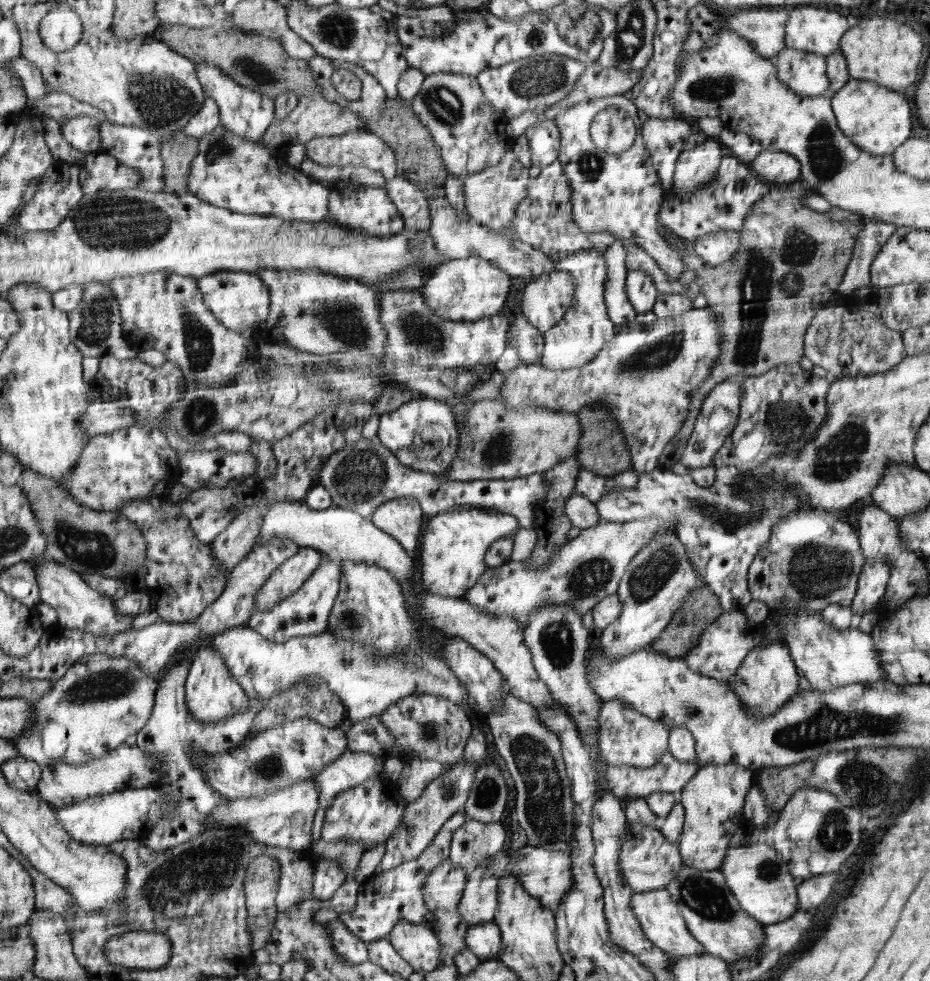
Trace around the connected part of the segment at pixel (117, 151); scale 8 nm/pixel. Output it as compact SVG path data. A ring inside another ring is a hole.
M105 119L102 124L102 137L102 148L106 154L116 158L120 164L124 164L124 167L131 167L140 171L139 176L142 181L138 183L138 187L141 190L148 190L154 194L164 191L166 181L164 181L165 165L161 156L161 143L163 141L161 137L137 126L114 124L108 119Z

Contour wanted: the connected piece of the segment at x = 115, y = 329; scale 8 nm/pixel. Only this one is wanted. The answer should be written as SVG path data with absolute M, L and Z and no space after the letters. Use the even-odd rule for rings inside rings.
M92 281L84 283L82 303L76 305L70 316L70 335L72 343L80 348L83 356L114 356L119 359L131 359L137 356L138 350L130 346L122 332L122 317L118 308L118 299L114 299L114 292L108 287L108 281Z

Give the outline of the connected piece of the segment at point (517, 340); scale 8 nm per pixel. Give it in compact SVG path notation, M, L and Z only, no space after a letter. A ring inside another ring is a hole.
M516 314L511 333L520 362L528 365L540 364L544 348L543 332L530 324L523 314Z

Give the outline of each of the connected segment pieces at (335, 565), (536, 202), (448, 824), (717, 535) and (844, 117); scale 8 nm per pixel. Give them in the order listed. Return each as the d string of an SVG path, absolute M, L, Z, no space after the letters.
M325 559L294 595L284 598L270 610L256 612L245 626L260 633L264 639L276 643L284 643L299 636L312 636L324 632L327 628L328 616L335 603L338 602L339 583L342 582L343 572L338 561Z
M556 159L553 164L541 170L541 174L532 178L528 184L528 196L523 200L516 213L512 228L519 241L530 244L534 249L542 251L551 259L563 259L576 250L598 250L605 254L607 246L617 240L610 231L587 233L578 227L572 215L572 187L568 183L562 164Z
M460 810L455 812L444 822L442 828L435 834L432 843L423 850L417 860L402 864L394 872L376 873L360 885L356 908L353 912L339 914L340 921L365 943L382 940L390 936L393 929L401 921L411 924L424 925L433 929L436 918L431 910L424 905L423 884L434 867L450 857L450 846L454 832L467 821L466 813Z
M658 466L650 472L636 471L636 477L638 477L636 488L614 488L606 492L595 506L600 518L606 522L625 523L650 517L662 517L664 520L676 519L676 534L682 540L684 548L688 550L688 562L696 568L700 578L718 596L722 612L743 611L751 602L750 568L756 554L763 550L764 543L768 543L772 527L778 519L802 510L794 490L784 488L784 482L776 484L774 480L768 480L768 478L756 482L756 487L762 487L762 496L760 492L756 492L756 498L744 501L740 494L740 481L746 479L746 475L748 472L745 470L734 466L722 466L717 469L714 484L702 488L689 474L681 476L670 469L662 469Z
M850 77L838 92L832 94L830 104L844 136L870 155L892 155L900 144L912 137L910 104L898 92L885 86Z

